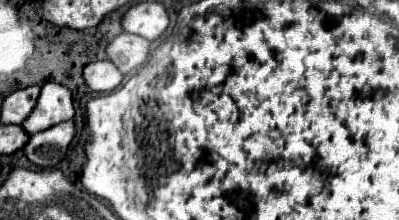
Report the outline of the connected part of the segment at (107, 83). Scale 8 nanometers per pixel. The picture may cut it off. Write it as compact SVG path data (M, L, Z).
M94 61L84 67L84 77L90 87L90 91L114 91L124 75L112 61Z

